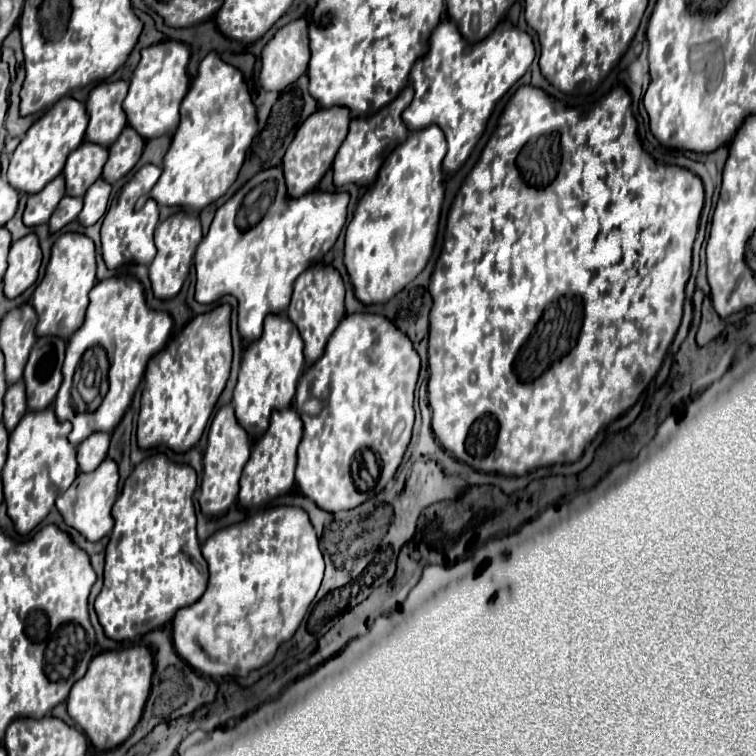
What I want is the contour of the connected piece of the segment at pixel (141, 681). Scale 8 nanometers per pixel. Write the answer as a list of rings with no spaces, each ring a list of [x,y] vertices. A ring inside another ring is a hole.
[[[133,645],[121,651],[105,651],[97,655],[85,677],[73,685],[67,699],[67,711],[97,751],[111,751],[133,733],[149,697],[151,675],[153,657],[149,649],[143,645]]]

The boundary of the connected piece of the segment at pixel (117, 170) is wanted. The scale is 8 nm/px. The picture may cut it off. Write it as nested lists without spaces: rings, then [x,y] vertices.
[[[125,127],[119,139],[109,147],[109,159],[103,167],[103,179],[107,183],[115,183],[121,177],[125,177],[139,161],[143,147],[145,147],[143,137],[139,137],[135,129]]]

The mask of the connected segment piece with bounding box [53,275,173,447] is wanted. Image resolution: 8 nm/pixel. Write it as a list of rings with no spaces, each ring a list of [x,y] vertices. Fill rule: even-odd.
[[[129,275],[99,281],[91,289],[89,297],[91,297],[91,303],[87,307],[85,323],[69,339],[67,357],[63,363],[63,383],[61,383],[61,389],[57,393],[55,403],[53,403],[53,409],[55,409],[55,415],[59,417],[59,421],[71,421],[71,425],[73,425],[73,431],[69,433],[69,441],[75,447],[81,441],[85,441],[91,433],[97,433],[97,431],[111,433],[117,427],[117,423],[123,419],[127,407],[131,405],[131,399],[133,399],[137,385],[143,379],[147,361],[167,345],[167,341],[171,337],[171,327],[173,327],[173,319],[169,313],[151,311],[147,307],[141,283]],[[83,339],[93,341],[93,345],[105,347],[105,351],[109,355],[109,363],[111,363],[109,395],[105,395],[101,407],[95,413],[71,417],[71,381],[73,381],[73,373],[77,369],[77,363],[83,357]]]

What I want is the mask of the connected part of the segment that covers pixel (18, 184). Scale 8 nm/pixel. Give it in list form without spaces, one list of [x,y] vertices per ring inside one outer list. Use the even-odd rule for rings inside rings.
[[[73,97],[59,99],[37,123],[31,125],[31,129],[25,133],[15,153],[11,155],[7,169],[9,183],[23,193],[39,193],[49,181],[61,175],[67,155],[83,143],[85,129],[87,129],[85,105],[75,101]]]

